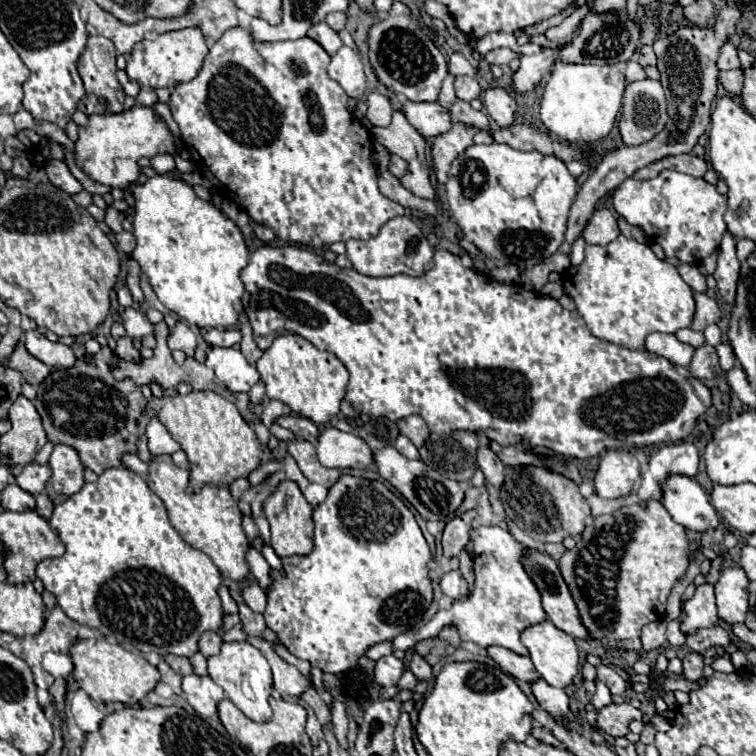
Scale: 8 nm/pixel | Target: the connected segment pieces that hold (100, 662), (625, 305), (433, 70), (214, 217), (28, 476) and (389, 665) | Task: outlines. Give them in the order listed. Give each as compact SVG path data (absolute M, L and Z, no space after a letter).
M85 638L77 640L71 650L73 676L95 702L123 702L135 704L143 700L159 682L159 670L151 666L141 654L129 652L119 644L109 644L105 638Z
M617 236L605 246L585 246L585 260L561 274L565 294L575 300L577 312L589 330L623 348L641 350L649 332L677 332L693 320L695 300L677 268L659 260L647 244Z
M393 2L385 20L377 22L369 30L369 60L373 70L387 88L405 94L413 102L435 102L441 92L441 84L447 76L447 60L419 26L417 18L403 2Z
M165 174L147 178L145 184L135 184L133 196L135 196L133 234L137 240L137 246L131 256L139 262L141 270L149 276L149 282L157 298L171 312L179 314L183 320L199 328L235 326L239 320L239 314L233 304L245 292L239 272L249 262L249 250L247 250L245 236L241 234L239 226L229 216L225 216L219 208L215 208L211 202L201 200L189 184L177 178L169 178Z
M31 462L27 466L21 468L21 472L15 476L17 478L17 484L31 492L33 496L37 496L39 492L45 490L45 484L47 480L51 478L51 466L49 464L37 464L37 462Z
M393 654L391 656L383 656L375 662L375 680L381 684L381 686L393 686L399 682L401 674L403 674L403 662L399 658L395 658Z

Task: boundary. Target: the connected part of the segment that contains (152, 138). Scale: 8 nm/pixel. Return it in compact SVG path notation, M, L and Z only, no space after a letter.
M133 106L119 114L95 114L89 116L89 126L79 128L79 140L75 142L75 160L95 182L111 188L127 188L137 182L139 158L153 158L157 154L175 154L175 138L151 106Z

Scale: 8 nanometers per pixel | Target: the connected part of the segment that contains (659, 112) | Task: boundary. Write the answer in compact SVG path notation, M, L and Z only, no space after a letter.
M637 80L627 84L619 132L627 146L649 142L665 128L667 98L659 80Z

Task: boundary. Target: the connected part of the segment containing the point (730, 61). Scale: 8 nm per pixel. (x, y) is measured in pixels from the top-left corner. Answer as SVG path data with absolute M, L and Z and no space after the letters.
M727 42L723 48L721 48L721 56L717 60L717 66L721 70L731 70L731 68L741 68L741 62L739 62L739 56L737 56L737 46L733 42Z

